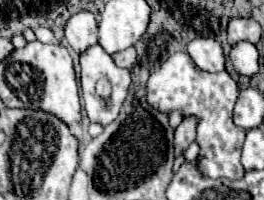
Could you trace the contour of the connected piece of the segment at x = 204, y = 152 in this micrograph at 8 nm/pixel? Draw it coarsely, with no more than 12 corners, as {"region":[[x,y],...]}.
{"region":[[172,54],[148,80],[148,104],[200,118],[200,170],[244,176],[238,84]]}

